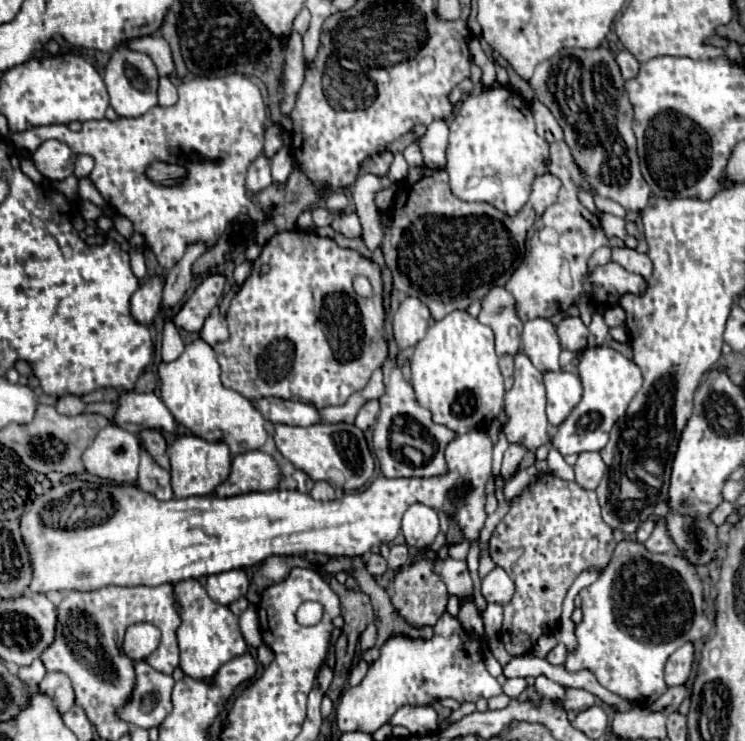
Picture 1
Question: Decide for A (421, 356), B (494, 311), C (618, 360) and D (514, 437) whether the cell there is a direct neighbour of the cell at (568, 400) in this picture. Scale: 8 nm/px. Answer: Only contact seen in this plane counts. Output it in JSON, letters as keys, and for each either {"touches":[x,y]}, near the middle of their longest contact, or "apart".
{"A":"apart","B":"apart","C":{"touches":[577,403]},"D":{"touches":[545,400]}}

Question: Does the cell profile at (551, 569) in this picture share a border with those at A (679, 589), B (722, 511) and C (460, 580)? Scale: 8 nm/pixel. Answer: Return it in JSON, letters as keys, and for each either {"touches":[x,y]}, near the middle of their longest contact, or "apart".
{"A":{"touches":[610,558]},"B":"apart","C":"apart"}

